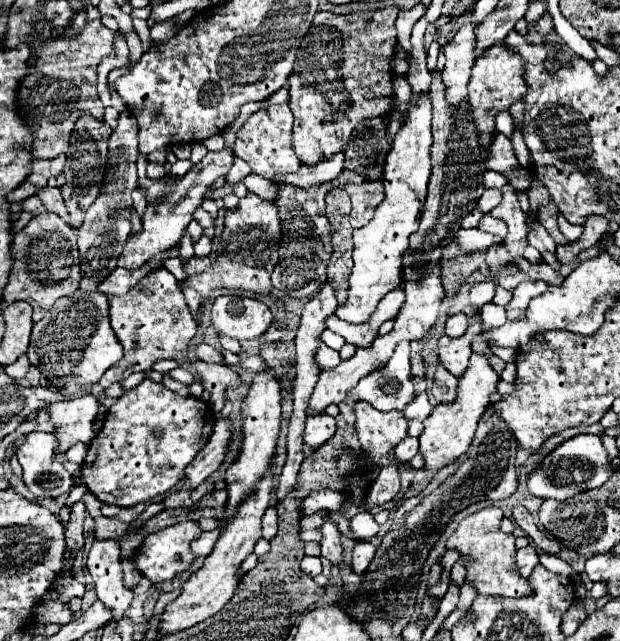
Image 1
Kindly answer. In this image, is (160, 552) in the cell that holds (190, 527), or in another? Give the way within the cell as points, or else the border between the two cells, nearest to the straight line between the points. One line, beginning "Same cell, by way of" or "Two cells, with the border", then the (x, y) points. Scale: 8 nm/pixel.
Same cell, by way of (181, 529)

